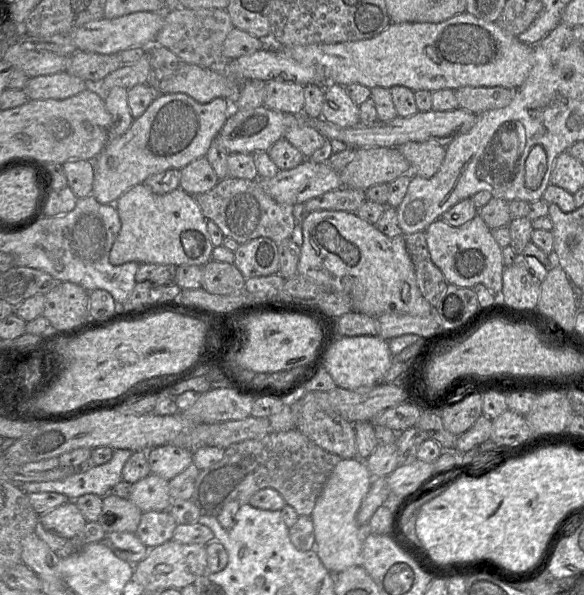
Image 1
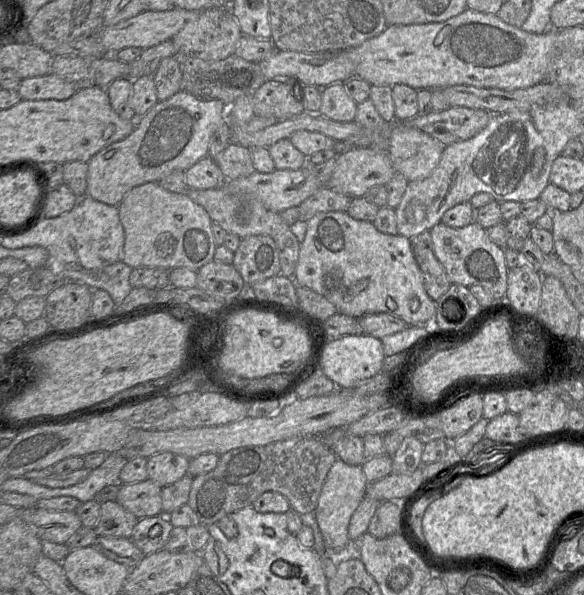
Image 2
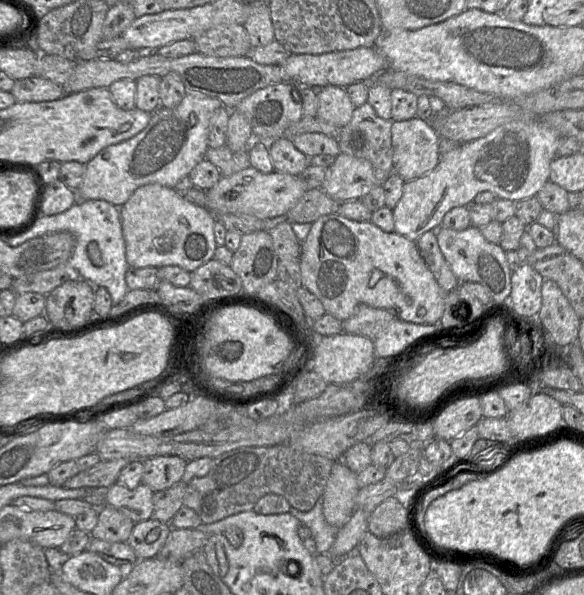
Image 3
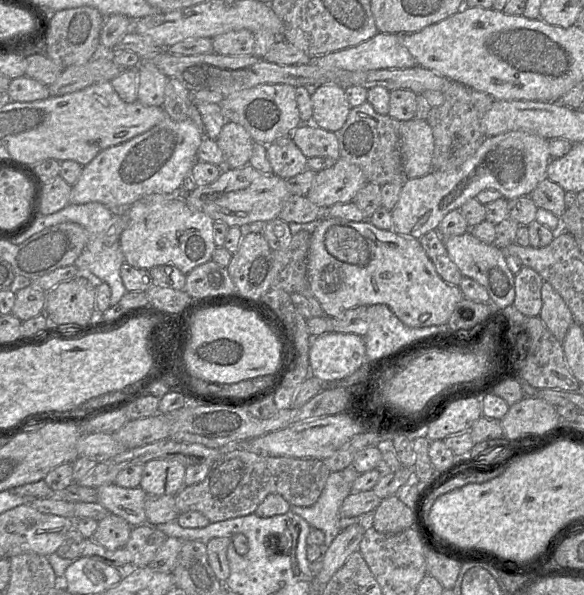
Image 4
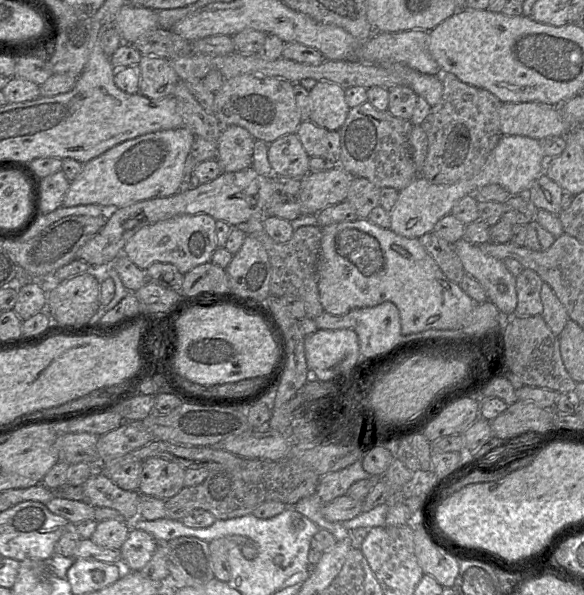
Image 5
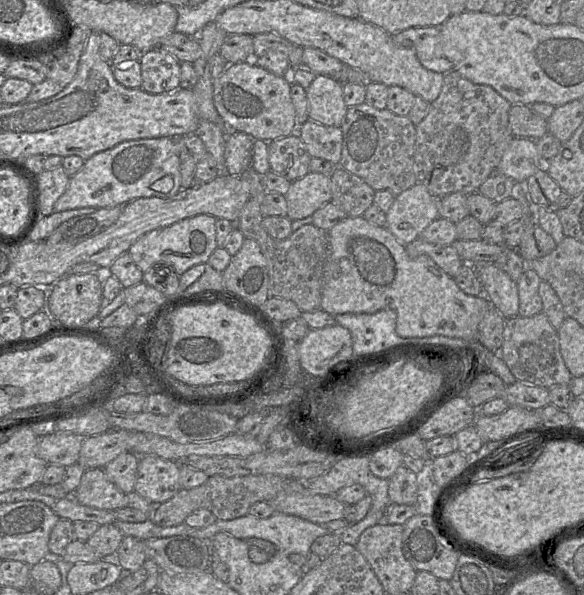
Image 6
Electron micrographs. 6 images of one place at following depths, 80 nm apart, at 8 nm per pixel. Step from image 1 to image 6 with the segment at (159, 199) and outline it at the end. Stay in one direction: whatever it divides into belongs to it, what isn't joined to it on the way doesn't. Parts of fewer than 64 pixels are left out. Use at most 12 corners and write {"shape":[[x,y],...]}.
{"shape":[[200,214],[137,239],[127,252],[181,276],[218,247],[216,219]]}

